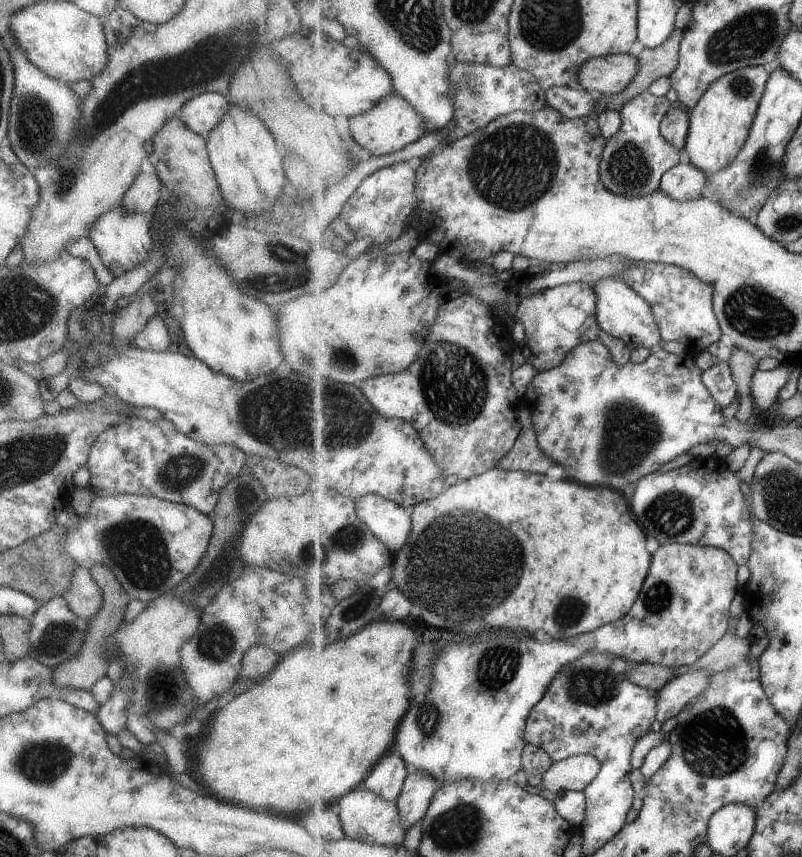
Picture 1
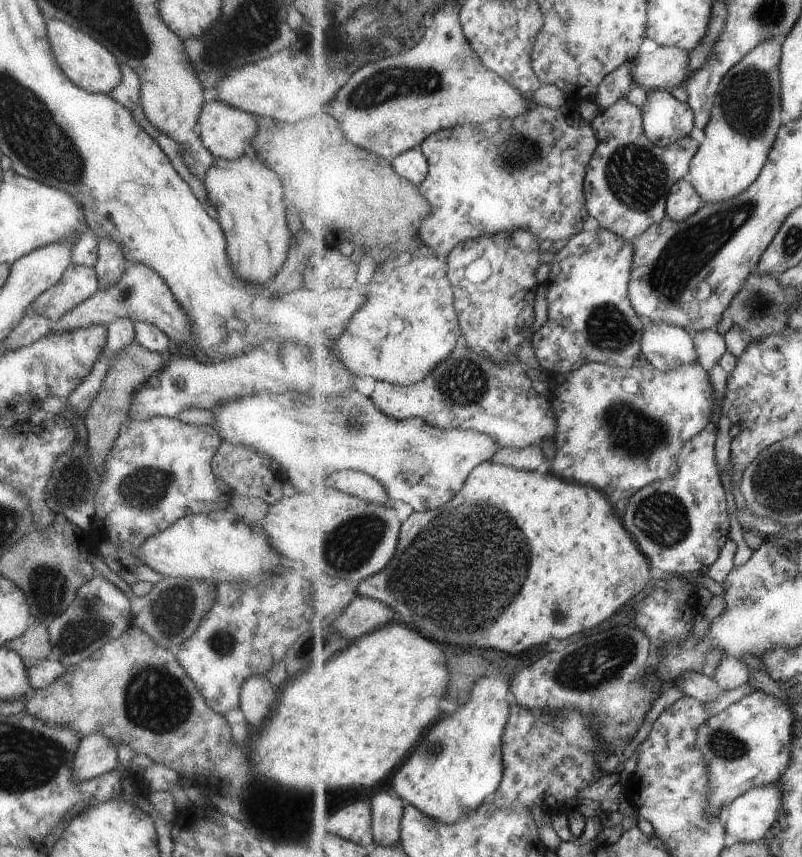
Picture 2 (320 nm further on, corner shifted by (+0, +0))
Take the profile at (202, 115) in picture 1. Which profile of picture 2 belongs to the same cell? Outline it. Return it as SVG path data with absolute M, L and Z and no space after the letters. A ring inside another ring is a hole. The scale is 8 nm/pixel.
M204 102L196 120L198 137L214 158L235 160L250 150L251 141L257 132L256 120L255 115L227 106L223 102Z

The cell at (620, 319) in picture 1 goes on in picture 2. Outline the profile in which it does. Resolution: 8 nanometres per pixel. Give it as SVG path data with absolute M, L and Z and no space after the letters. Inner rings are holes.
M643 317L644 331L642 334L642 354L647 360L662 371L675 370L681 365L694 365L697 363L697 347L687 329L669 323L654 323Z

